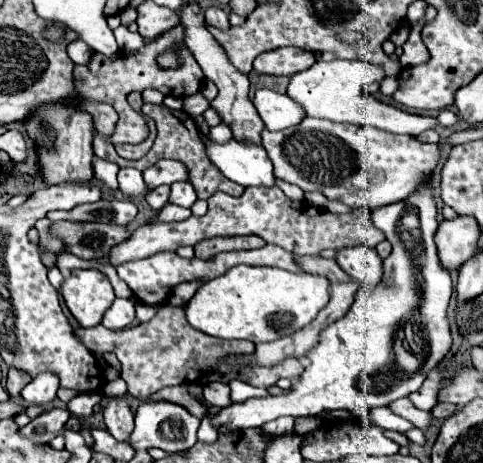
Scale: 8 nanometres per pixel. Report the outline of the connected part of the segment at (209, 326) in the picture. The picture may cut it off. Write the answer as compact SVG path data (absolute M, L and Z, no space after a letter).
M238 265L228 273L204 283L184 305L186 321L206 335L220 339L248 339L252 343L276 341L308 325L330 299L324 277L290 273L278 267Z

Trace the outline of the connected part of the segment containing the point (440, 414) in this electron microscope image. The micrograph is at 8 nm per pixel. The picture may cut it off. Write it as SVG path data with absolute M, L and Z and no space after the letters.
M438 403L434 409L432 409L432 415L436 419L446 419L450 415L456 413L456 405L450 405L450 403Z

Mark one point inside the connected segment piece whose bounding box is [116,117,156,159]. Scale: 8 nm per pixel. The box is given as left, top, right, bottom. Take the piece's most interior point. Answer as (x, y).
(139, 150)

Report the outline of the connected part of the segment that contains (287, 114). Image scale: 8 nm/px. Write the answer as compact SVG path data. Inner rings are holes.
M258 89L254 95L254 107L264 121L266 129L280 131L298 125L304 119L304 111L288 95L280 95L270 89Z

